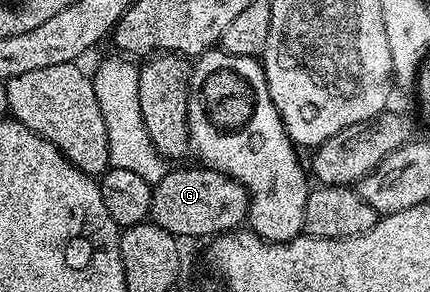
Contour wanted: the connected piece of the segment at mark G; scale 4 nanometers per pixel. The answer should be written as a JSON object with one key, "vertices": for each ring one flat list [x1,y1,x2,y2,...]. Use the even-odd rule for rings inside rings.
{"vertices":[[172,168,152,186,150,220,179,239,208,238,224,231,236,230,250,212,250,195,239,182,211,168,200,168]]}

